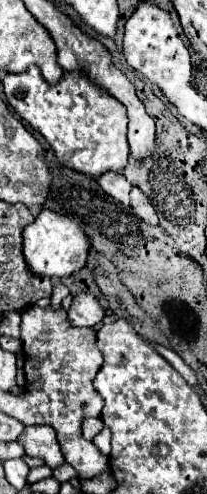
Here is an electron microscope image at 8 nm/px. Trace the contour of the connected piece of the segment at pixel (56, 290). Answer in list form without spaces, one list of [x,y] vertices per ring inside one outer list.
[[[55,281],[55,285],[53,285],[53,295],[51,295],[51,305],[53,305],[53,307],[61,307],[61,301],[63,301],[67,295],[69,295],[67,285],[61,283],[61,281]]]

